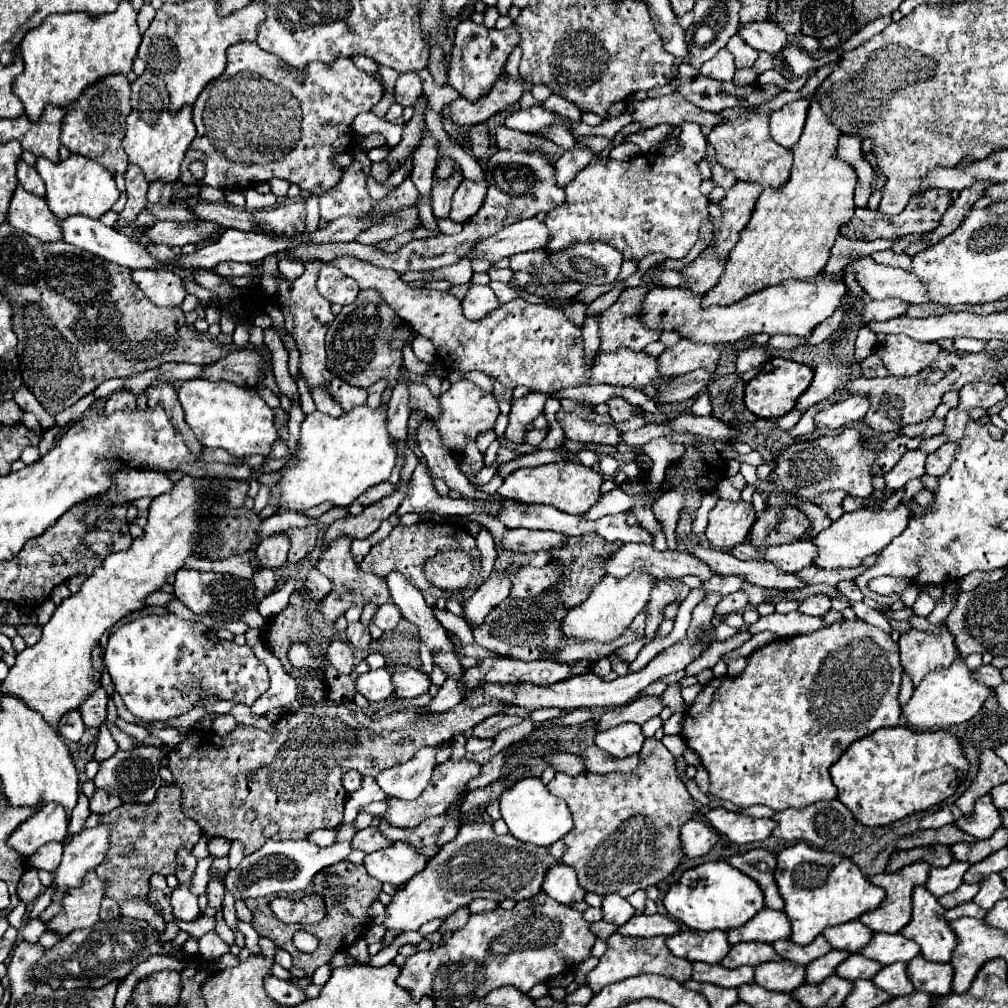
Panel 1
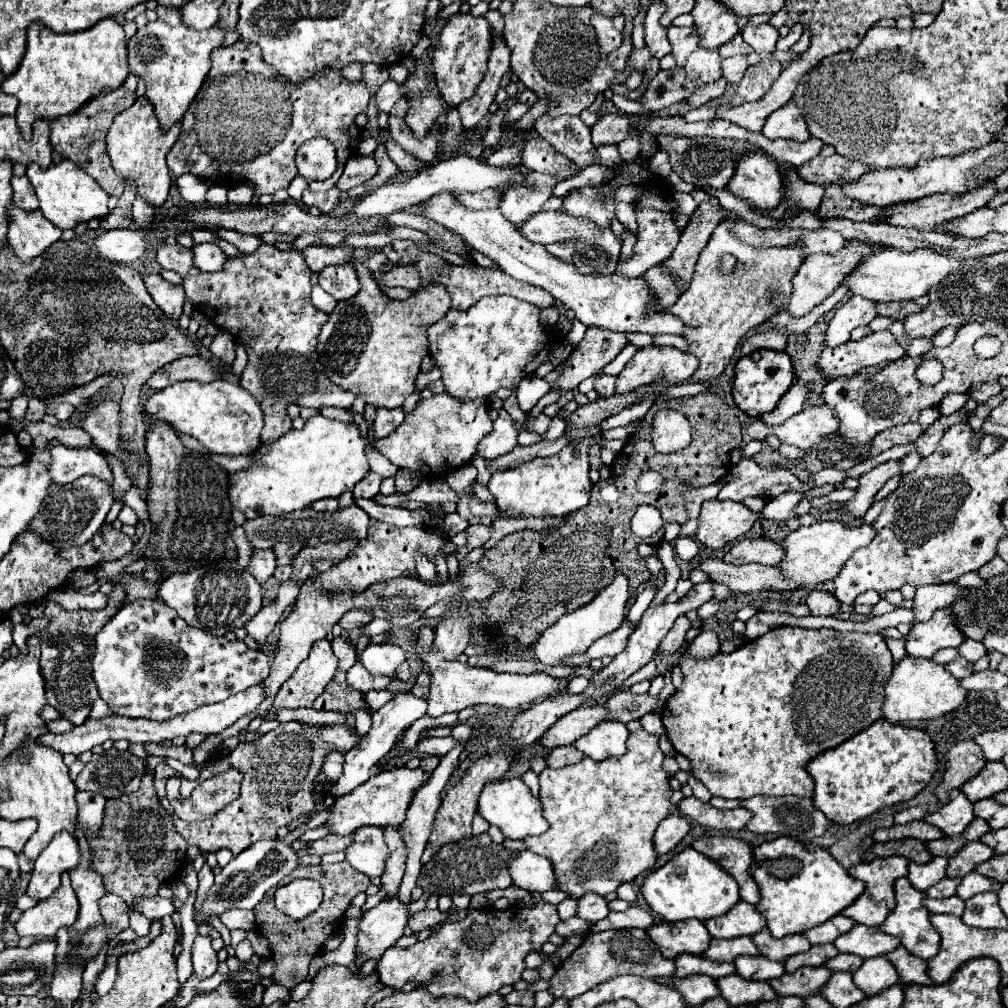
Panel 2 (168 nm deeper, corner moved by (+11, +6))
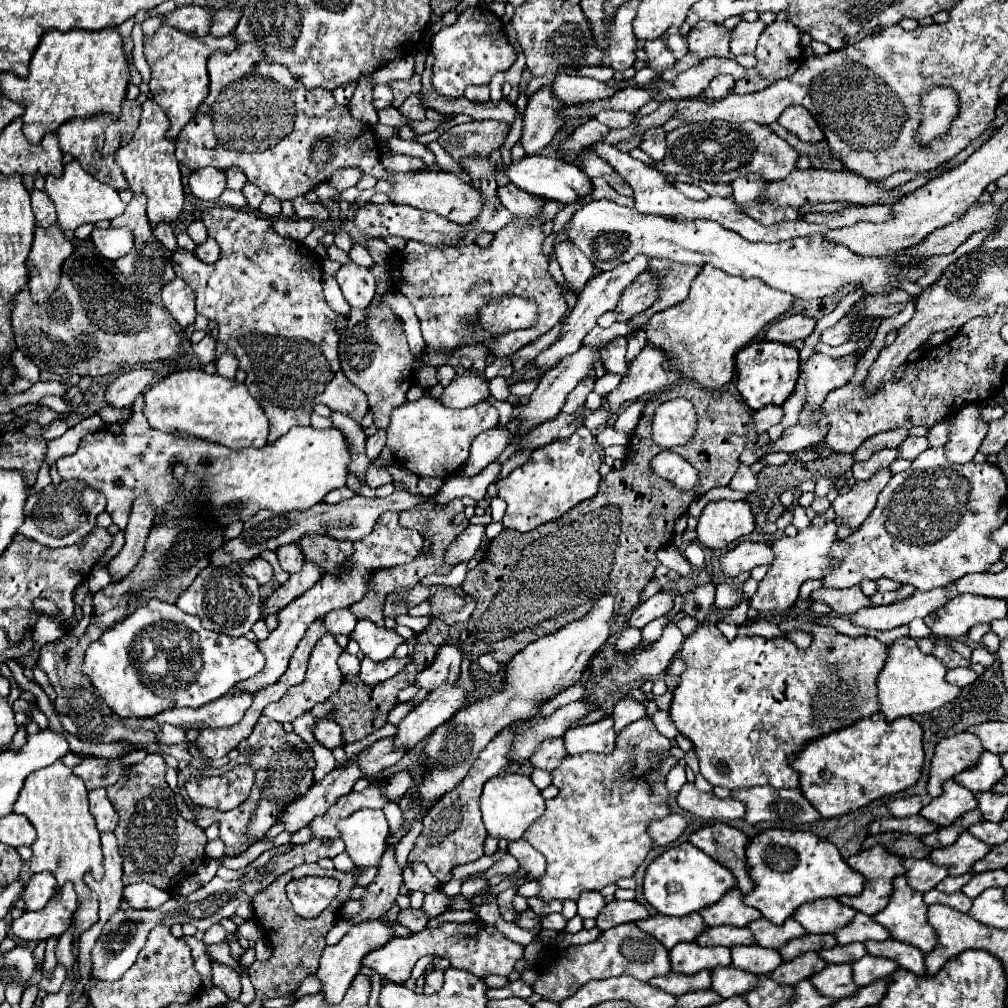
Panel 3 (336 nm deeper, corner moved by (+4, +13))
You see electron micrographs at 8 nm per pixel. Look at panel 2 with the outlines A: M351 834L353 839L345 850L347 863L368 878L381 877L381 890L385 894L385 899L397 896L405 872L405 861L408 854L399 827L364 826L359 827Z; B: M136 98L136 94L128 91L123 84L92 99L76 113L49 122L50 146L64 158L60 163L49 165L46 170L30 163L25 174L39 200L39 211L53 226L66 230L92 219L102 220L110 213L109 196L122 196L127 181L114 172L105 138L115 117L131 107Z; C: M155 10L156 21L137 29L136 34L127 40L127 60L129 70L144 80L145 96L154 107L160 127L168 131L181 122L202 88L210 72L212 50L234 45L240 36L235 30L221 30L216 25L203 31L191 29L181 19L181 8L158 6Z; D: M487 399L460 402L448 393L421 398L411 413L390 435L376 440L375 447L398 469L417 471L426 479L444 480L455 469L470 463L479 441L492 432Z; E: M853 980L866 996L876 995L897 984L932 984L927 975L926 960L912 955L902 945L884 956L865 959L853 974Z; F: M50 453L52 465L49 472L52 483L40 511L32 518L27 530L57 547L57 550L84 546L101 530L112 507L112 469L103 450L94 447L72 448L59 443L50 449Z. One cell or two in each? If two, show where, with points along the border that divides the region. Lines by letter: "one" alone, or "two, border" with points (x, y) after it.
A: two, border (384, 828), (382, 836), (388, 855), (381, 876)
B: two, border (63, 159), (68, 158), (83, 169), (108, 196)
C: one
D: one
E: two, border (884, 956), (895, 969), (901, 983)
F: two, border (52, 482), (63, 484), (71, 482), (79, 476), (92, 474), (110, 484)

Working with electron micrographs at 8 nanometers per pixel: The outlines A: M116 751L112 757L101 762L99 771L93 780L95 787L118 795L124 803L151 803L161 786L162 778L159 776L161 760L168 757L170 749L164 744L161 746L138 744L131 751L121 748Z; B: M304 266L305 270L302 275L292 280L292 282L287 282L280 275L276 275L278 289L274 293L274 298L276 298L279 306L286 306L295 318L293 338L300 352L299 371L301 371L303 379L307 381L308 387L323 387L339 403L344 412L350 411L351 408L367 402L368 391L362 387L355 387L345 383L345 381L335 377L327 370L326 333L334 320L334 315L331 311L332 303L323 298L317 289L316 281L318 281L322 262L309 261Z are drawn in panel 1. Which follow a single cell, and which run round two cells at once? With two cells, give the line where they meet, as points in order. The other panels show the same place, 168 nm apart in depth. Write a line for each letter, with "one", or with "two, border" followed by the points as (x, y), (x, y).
A: one
B: one

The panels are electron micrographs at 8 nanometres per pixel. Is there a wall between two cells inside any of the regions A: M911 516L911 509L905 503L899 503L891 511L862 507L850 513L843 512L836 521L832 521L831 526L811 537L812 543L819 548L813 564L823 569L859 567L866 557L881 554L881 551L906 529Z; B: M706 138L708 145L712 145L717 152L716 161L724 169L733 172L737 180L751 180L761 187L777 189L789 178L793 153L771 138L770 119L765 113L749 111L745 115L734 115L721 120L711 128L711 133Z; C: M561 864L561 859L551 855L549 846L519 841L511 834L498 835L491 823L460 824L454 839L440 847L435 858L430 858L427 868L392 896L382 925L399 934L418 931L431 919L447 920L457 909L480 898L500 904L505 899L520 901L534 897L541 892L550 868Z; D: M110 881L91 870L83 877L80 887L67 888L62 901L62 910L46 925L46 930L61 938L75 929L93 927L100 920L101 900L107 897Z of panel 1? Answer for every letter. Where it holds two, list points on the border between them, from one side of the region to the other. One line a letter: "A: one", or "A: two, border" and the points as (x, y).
A: one
B: one
C: one
D: one

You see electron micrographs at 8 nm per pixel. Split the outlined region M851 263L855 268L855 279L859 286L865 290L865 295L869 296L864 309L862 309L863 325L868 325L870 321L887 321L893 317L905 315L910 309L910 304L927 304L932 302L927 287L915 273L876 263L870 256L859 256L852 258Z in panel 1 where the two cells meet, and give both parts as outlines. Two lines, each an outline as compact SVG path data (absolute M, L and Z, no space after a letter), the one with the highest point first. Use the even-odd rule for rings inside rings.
M870 256L852 258L855 279L870 300L897 297L909 304L932 302L927 287L915 273L876 263Z
M886 297L882 300L868 300L864 309L862 309L863 325L868 325L870 321L887 321L893 317L905 315L905 312L910 309L910 304L906 303L901 298Z

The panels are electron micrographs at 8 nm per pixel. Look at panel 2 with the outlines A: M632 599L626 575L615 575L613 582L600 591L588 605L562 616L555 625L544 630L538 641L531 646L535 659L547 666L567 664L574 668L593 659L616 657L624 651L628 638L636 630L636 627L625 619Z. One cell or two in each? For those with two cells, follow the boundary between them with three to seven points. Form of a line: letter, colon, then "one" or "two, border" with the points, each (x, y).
A: two, border (624, 617), (614, 630), (600, 636), (582, 653), (569, 656), (564, 663)

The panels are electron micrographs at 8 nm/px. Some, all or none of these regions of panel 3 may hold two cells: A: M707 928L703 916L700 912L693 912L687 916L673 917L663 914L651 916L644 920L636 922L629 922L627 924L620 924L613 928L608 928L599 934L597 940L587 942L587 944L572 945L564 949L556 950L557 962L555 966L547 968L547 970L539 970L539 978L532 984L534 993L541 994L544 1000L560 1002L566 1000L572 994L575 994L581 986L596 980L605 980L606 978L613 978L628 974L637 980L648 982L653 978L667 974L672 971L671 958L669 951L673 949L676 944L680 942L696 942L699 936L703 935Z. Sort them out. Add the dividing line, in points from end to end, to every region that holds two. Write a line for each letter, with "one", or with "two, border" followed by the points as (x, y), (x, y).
A: two, border (636, 925), (650, 933), (668, 951)

